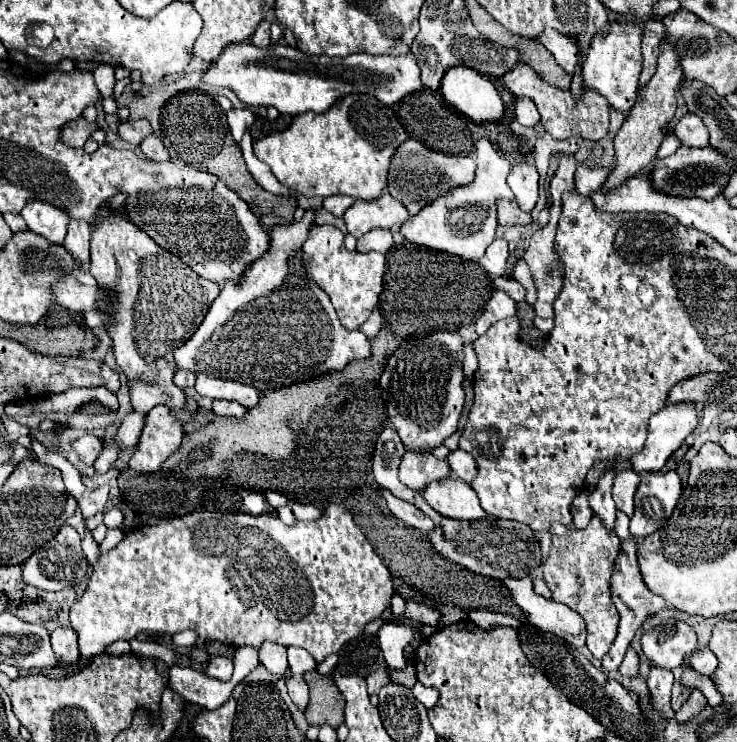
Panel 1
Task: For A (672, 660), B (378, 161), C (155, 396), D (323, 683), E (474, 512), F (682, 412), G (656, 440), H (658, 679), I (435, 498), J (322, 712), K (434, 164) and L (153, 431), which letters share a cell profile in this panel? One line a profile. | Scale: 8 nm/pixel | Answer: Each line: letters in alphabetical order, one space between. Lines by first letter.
A
B
C
D J
E I
F G
H
K
L

